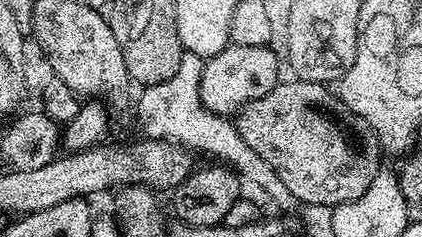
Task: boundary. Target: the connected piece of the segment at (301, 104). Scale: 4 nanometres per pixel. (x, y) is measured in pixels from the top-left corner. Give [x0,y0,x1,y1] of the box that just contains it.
[234,79,380,208]

